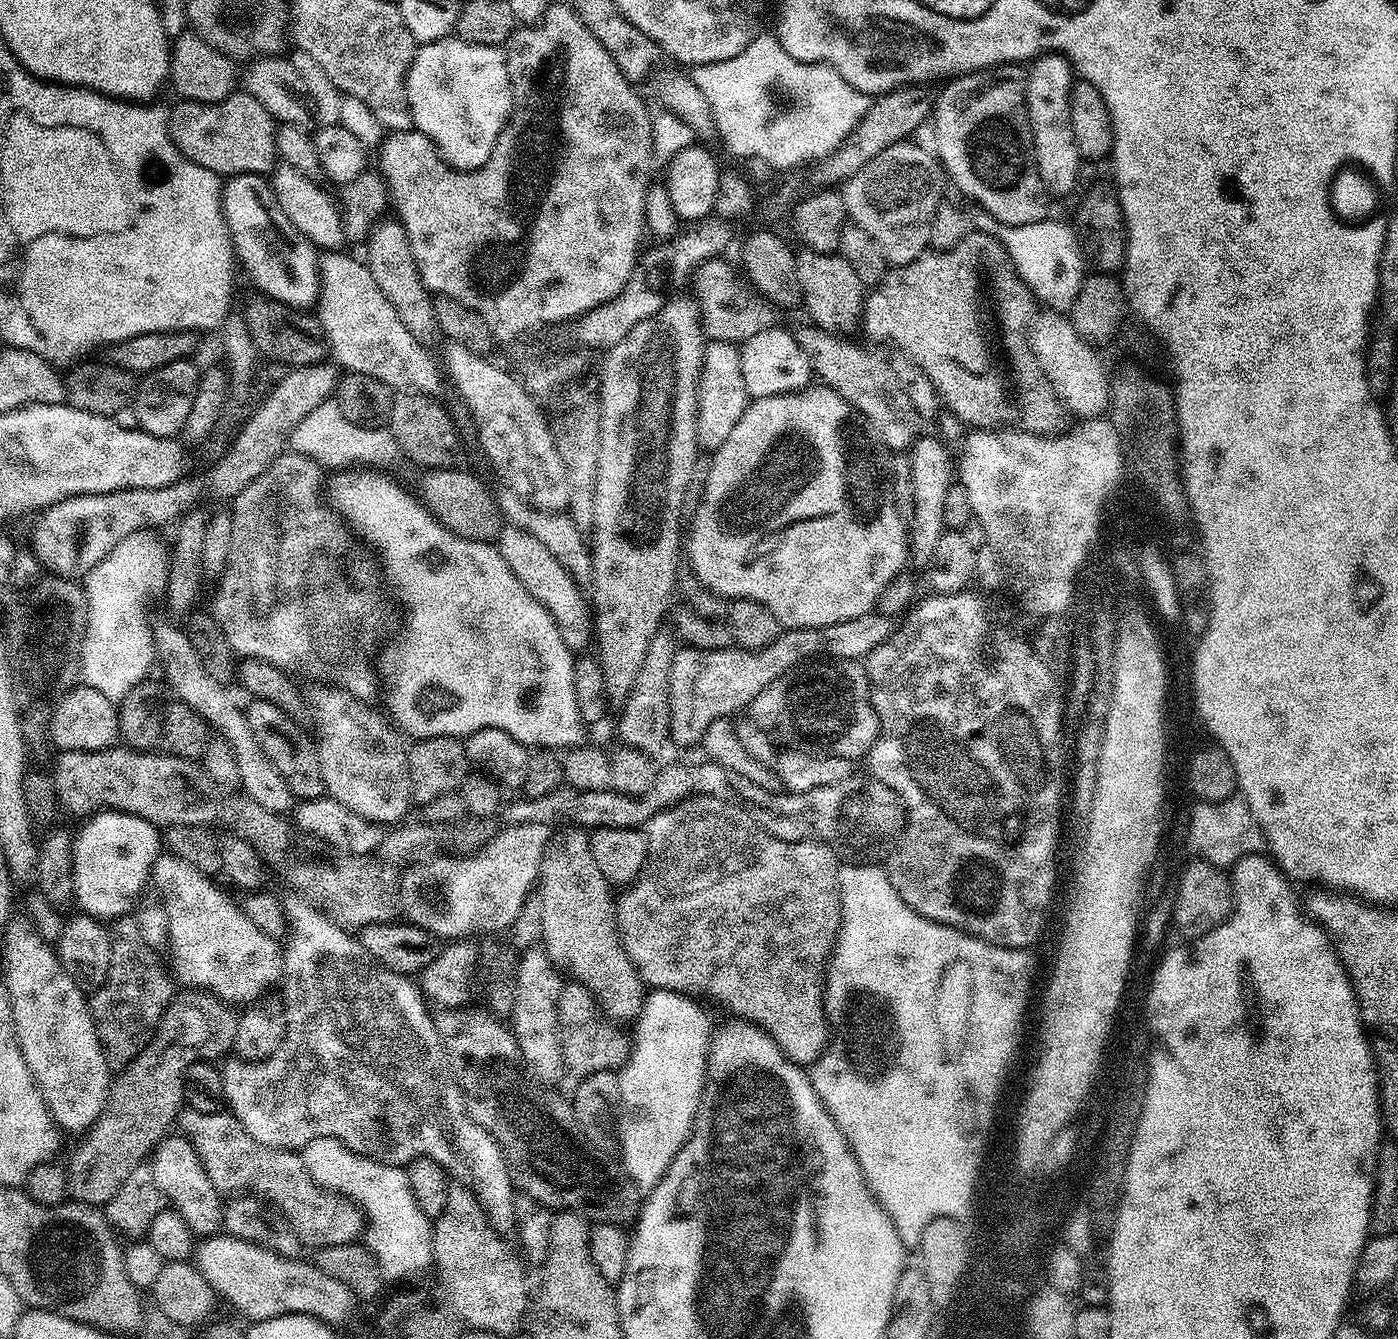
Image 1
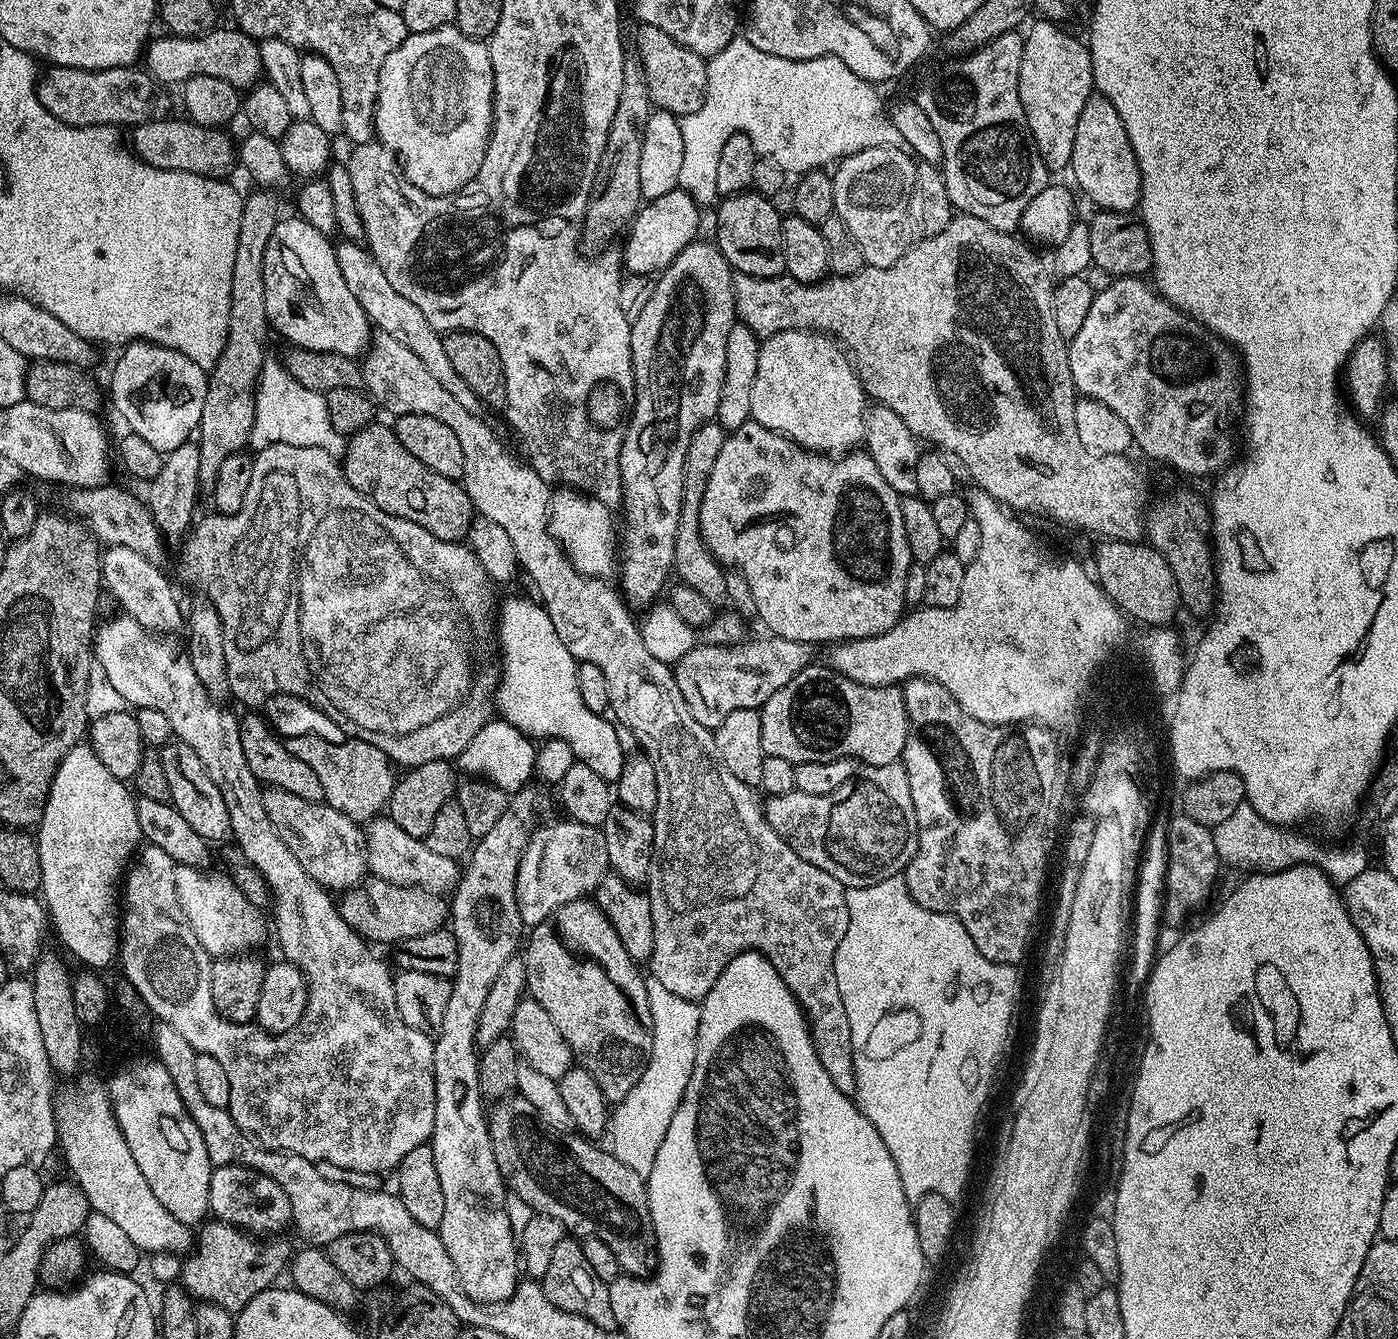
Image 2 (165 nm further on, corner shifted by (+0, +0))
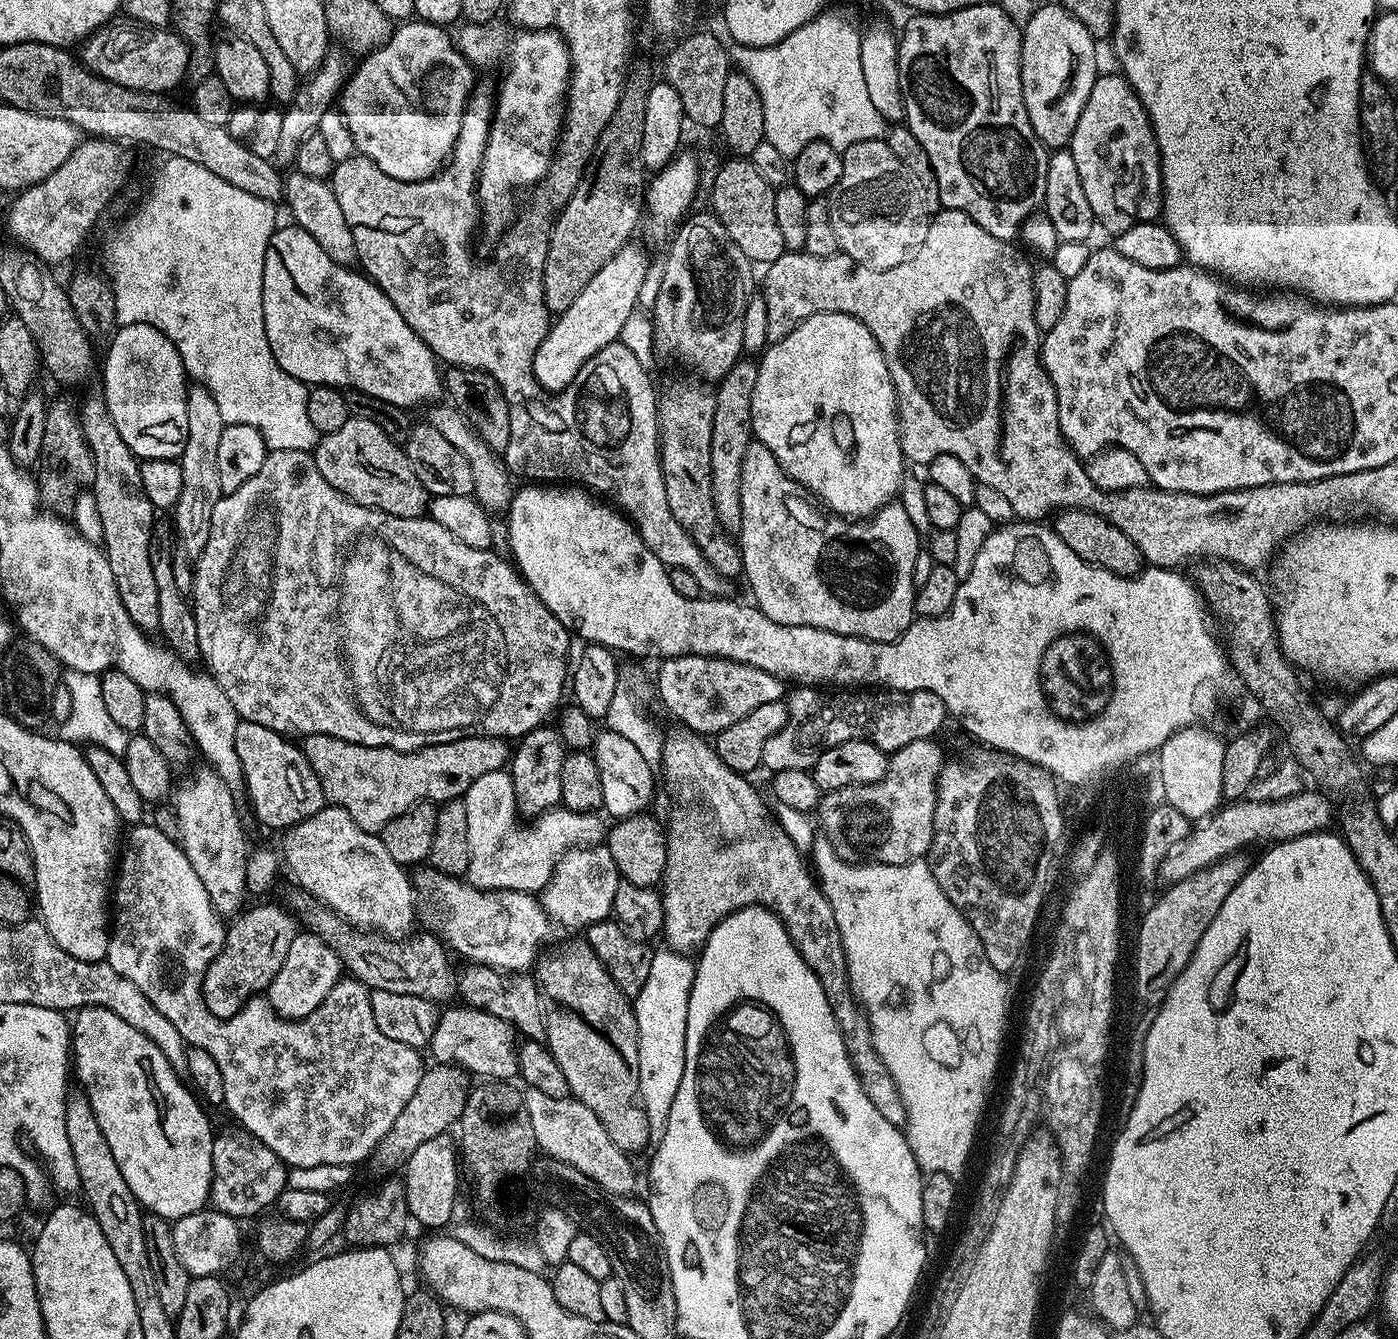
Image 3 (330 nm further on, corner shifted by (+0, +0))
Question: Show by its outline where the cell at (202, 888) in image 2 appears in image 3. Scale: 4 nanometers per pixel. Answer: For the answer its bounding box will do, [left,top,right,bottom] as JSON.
[174,766,250,918]

